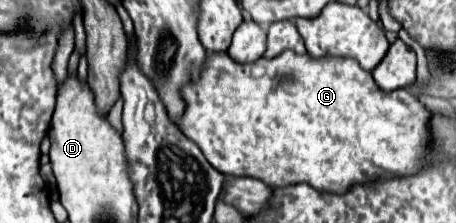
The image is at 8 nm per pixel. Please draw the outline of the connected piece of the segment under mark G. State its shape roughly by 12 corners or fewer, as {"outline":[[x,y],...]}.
{"outline":[[210,52],[176,120],[226,176],[344,194],[430,112],[354,58]]}

